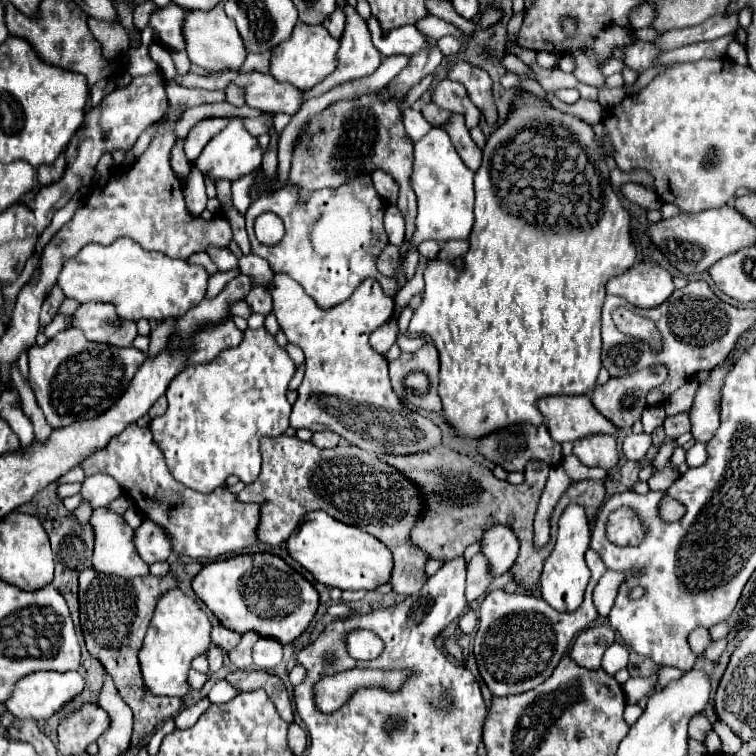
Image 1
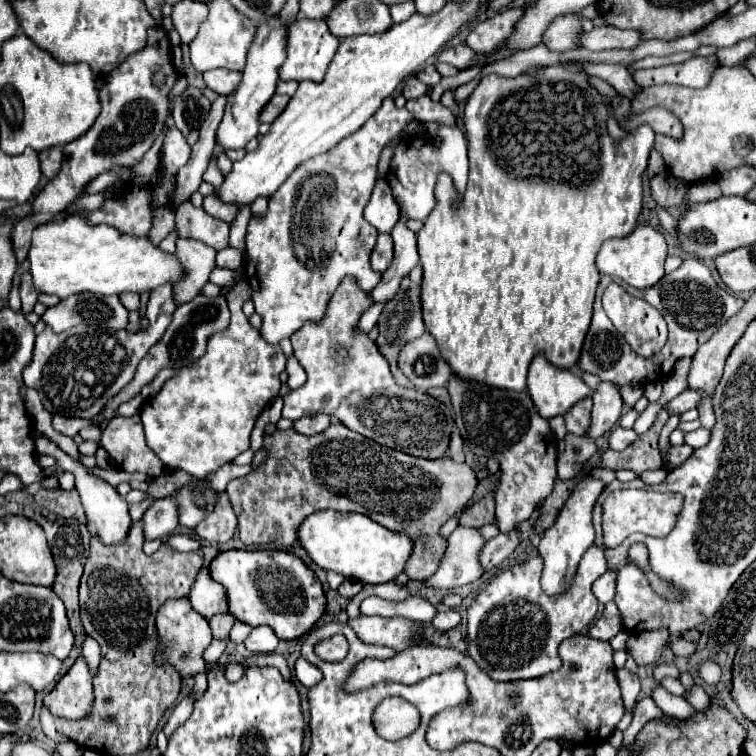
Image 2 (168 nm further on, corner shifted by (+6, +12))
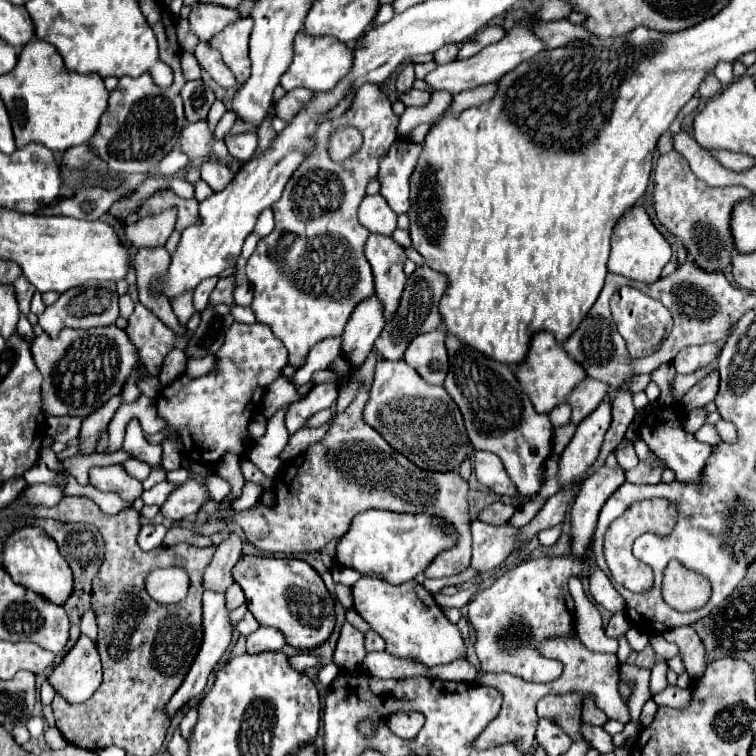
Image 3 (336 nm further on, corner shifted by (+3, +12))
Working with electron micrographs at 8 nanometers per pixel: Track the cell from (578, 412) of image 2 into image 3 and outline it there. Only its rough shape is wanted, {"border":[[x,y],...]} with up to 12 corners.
{"border":[[587,376],[569,394],[579,424],[609,394],[609,384]]}

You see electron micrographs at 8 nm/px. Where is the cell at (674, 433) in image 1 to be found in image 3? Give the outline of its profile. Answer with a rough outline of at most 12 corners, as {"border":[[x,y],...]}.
{"border":[[709,372],[683,396],[685,410],[707,406],[719,390],[719,372]]}

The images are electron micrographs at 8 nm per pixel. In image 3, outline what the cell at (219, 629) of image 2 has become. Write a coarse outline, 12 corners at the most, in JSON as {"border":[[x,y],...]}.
{"border":[[237,582],[227,590],[227,608],[235,610],[245,602]]}

